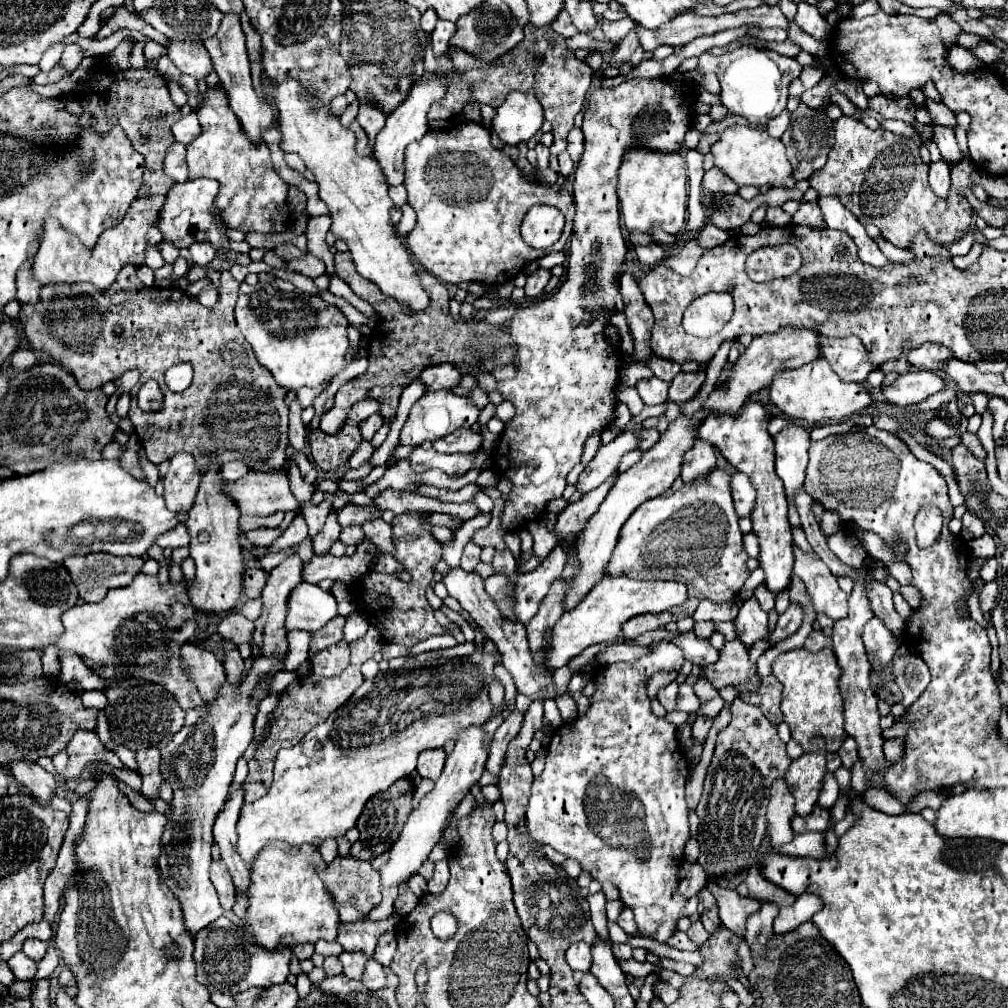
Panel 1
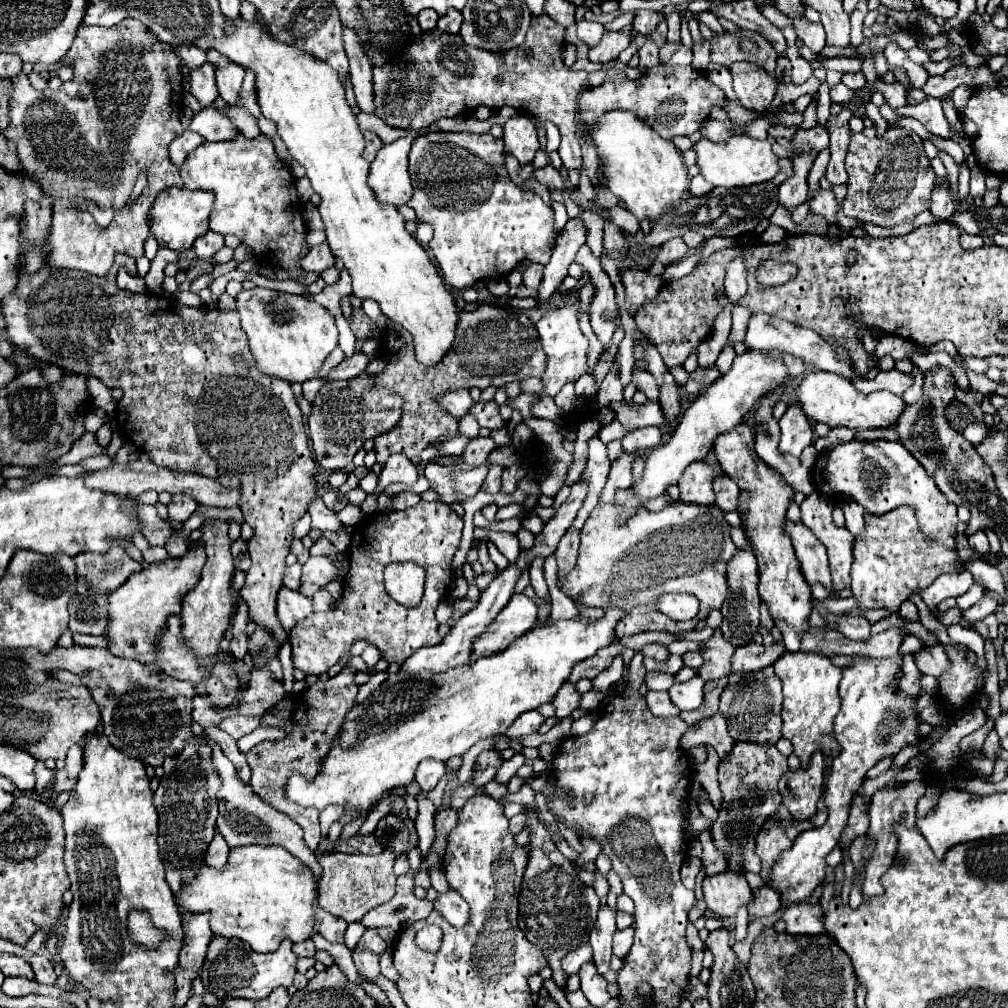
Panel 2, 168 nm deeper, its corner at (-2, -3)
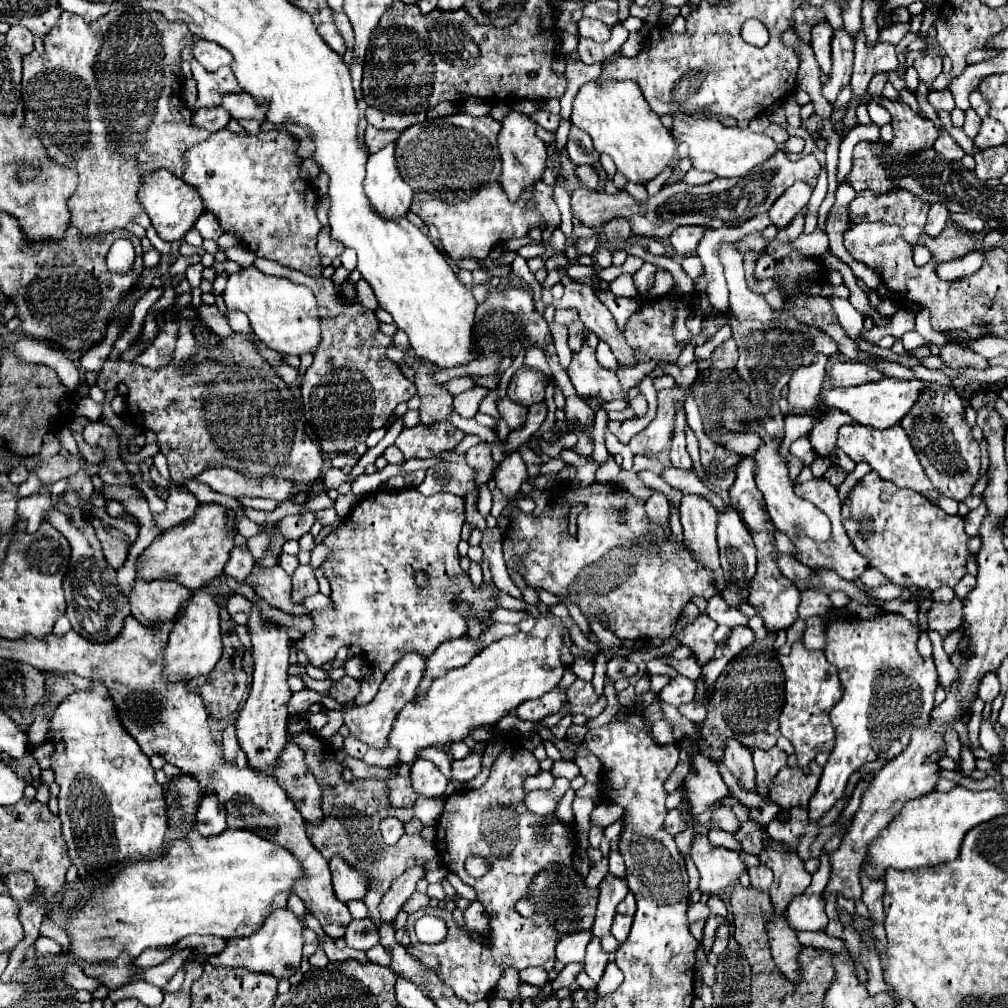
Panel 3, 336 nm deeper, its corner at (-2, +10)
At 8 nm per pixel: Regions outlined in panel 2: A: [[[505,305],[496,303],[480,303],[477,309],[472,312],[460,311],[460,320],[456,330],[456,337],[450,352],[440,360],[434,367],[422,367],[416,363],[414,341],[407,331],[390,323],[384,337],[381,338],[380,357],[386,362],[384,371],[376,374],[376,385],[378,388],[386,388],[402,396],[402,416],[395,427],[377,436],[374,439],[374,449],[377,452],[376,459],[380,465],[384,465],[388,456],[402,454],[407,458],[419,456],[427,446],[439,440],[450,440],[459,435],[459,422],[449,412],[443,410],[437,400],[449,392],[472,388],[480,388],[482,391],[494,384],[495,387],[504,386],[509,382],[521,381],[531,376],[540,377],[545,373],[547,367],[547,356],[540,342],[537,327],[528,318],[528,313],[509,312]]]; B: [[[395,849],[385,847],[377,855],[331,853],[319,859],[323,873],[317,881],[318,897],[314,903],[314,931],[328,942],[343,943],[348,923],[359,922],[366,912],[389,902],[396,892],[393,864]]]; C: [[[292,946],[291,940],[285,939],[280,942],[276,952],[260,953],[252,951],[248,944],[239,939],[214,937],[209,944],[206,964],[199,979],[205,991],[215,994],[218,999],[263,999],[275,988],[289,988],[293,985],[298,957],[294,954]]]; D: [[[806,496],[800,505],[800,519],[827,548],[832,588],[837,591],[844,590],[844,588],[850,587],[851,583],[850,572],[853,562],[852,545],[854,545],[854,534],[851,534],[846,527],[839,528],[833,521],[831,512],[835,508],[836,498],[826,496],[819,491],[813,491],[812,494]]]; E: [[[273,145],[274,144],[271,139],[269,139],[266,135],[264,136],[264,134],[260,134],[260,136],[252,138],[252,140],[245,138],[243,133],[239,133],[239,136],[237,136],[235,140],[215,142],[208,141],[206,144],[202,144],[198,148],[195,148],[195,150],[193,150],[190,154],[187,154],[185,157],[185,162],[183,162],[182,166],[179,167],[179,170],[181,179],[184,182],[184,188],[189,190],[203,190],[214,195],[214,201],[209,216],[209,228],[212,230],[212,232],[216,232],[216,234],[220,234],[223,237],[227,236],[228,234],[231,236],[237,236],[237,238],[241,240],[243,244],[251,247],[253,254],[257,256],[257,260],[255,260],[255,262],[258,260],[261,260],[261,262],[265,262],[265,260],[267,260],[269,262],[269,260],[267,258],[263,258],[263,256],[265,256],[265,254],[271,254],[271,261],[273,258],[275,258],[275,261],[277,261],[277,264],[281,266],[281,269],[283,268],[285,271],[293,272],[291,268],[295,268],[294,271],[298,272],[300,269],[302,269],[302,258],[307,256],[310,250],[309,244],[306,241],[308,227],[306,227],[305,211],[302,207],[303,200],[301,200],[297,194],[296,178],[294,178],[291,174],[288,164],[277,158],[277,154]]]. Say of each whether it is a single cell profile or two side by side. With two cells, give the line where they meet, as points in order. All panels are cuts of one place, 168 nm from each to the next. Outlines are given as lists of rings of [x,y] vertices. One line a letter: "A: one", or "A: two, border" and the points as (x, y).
A: one
B: two, border (317, 900), (325, 910), (341, 917), (347, 923)
C: one
D: one
E: one

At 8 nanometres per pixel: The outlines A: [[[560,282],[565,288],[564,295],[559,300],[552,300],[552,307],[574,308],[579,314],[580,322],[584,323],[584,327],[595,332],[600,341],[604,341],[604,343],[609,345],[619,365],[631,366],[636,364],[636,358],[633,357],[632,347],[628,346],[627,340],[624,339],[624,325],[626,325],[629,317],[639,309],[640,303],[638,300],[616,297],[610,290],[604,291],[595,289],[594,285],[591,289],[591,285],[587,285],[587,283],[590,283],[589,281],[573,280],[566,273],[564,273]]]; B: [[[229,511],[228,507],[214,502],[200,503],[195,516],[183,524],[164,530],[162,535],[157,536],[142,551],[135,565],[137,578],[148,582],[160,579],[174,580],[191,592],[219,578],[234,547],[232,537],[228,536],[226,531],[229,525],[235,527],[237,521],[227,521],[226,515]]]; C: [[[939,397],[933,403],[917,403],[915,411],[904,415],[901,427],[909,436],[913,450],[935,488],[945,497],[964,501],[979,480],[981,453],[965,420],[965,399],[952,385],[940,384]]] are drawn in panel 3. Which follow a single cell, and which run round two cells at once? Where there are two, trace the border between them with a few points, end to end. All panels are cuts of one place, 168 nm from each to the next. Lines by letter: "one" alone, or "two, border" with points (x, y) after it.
A: two, border (596, 289), (596, 297), (610, 312), (616, 325), (623, 332)
B: one
C: one

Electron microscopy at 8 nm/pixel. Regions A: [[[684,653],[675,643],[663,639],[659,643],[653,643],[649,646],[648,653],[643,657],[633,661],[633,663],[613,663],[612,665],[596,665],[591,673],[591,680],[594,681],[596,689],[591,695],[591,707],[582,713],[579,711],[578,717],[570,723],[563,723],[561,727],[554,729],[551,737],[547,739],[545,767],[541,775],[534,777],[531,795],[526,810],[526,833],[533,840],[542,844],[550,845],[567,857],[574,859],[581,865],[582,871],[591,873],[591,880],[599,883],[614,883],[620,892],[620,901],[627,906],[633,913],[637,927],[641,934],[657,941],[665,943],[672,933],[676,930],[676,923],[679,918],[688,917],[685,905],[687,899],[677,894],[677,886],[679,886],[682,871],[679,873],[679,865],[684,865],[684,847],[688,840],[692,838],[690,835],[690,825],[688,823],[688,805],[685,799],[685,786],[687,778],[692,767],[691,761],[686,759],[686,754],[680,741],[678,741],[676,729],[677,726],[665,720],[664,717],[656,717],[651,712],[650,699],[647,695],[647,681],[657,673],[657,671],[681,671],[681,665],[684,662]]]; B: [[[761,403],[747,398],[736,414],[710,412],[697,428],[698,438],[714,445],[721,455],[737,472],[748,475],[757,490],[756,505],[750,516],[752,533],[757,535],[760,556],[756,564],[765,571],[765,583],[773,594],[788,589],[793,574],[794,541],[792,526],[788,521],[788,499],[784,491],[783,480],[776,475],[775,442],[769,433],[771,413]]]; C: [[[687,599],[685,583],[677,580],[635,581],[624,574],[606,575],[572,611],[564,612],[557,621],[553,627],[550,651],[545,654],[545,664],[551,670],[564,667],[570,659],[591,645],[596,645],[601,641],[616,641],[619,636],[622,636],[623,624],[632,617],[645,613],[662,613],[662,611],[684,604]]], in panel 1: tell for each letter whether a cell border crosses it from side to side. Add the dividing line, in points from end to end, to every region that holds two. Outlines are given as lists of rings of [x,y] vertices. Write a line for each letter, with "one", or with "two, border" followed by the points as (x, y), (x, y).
A: one
B: one
C: one

